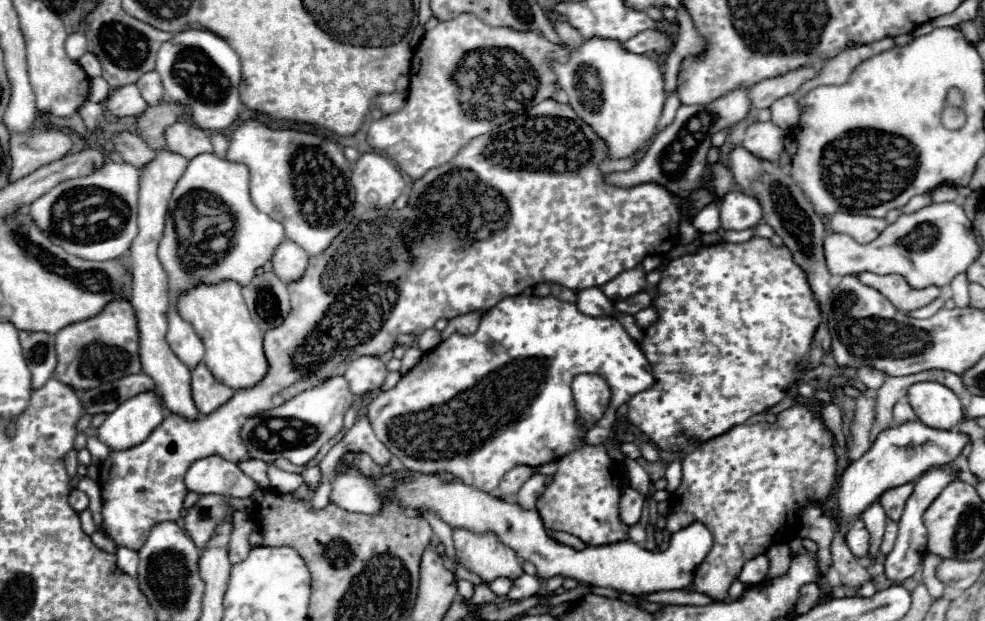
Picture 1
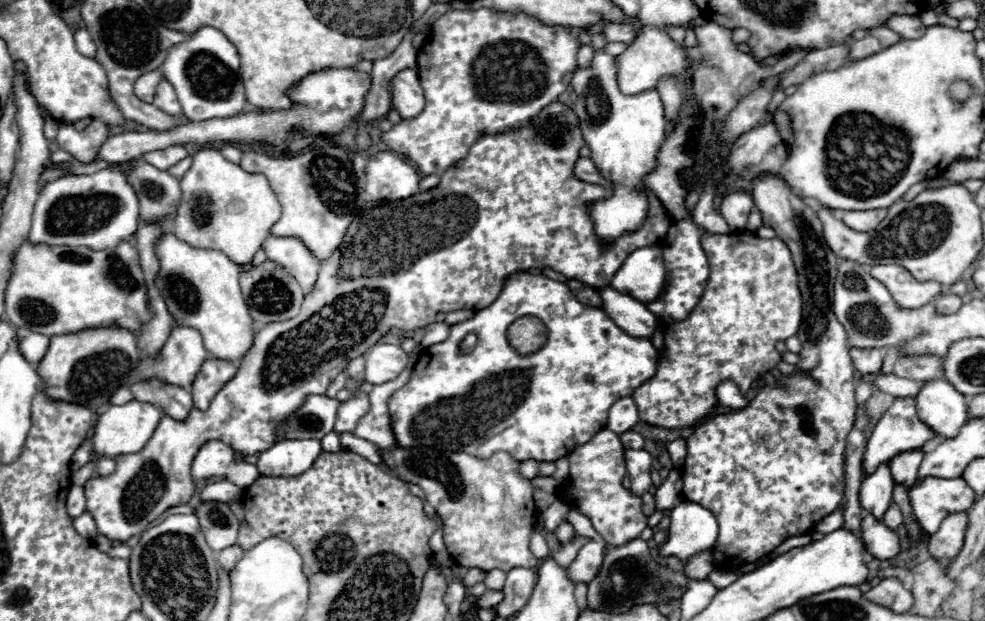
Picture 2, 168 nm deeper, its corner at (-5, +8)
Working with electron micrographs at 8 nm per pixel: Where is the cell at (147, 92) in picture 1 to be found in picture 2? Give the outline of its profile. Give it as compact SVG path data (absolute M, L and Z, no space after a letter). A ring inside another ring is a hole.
M162 80L156 88L156 96L154 96L154 102L162 112L170 114L170 116L176 116L180 118L182 116L182 108L180 108L180 102L176 98L176 92L172 88L172 84L168 84L168 80Z

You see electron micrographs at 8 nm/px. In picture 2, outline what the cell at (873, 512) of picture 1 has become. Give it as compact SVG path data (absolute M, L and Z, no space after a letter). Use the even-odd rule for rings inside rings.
M880 464L876 472L864 474L860 484L860 504L878 520L884 516L888 506L892 504L892 474L888 464Z

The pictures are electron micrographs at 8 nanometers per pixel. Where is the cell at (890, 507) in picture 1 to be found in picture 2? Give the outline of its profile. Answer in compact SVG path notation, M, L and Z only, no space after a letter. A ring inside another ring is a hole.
M906 450L906 452L896 454L890 460L890 468L892 468L894 480L904 484L904 486L912 484L912 480L916 480L916 476L918 476L918 468L920 468L922 456L924 456L922 450Z

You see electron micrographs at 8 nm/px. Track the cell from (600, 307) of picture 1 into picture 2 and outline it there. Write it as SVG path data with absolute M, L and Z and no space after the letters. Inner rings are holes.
M612 286L602 288L600 296L604 300L602 308L630 336L650 338L654 334L654 330L658 328L658 318L646 308L646 304L634 300L632 296L622 294L622 292L614 290Z

